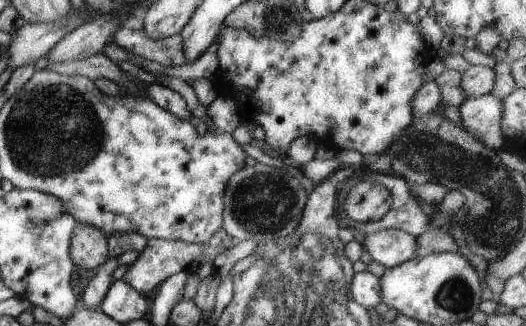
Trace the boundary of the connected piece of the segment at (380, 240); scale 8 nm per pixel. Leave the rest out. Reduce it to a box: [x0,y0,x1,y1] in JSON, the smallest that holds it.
[362,229,418,269]

